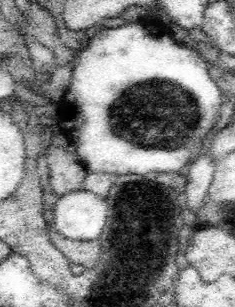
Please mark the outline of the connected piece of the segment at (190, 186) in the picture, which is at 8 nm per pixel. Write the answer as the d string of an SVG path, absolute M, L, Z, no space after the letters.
M207 152L198 156L196 161L186 169L188 181L186 181L182 193L185 195L187 208L192 212L196 213L206 203L215 165L216 162Z

